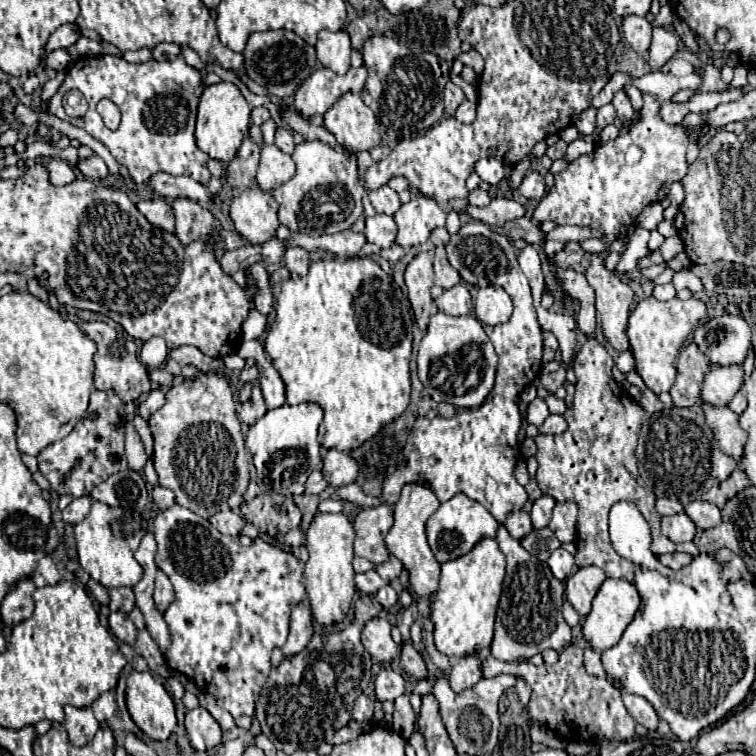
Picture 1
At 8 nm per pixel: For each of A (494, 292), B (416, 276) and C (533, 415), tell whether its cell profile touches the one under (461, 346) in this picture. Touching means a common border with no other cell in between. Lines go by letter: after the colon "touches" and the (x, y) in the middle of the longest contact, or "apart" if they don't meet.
A: touches (478, 319)
B: touches (428, 321)
C: apart

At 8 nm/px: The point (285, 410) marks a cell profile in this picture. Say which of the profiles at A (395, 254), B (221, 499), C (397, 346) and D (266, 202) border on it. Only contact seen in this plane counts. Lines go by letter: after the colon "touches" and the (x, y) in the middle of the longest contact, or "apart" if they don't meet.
A: apart
B: touches (245, 448)
C: touches (310, 402)
D: apart

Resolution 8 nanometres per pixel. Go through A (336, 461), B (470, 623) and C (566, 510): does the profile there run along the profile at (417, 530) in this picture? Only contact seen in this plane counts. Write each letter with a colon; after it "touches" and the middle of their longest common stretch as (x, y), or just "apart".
A: apart
B: touches (438, 581)
C: apart

